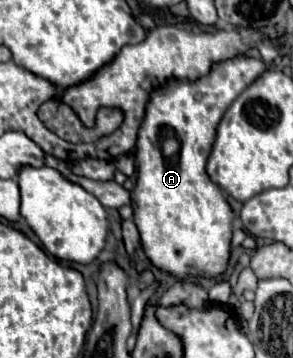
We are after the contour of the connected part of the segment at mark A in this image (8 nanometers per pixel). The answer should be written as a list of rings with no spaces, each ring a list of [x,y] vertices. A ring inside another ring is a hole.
[[[238,56],[234,60],[218,62],[210,70],[208,76],[196,82],[178,82],[172,80],[164,88],[156,90],[150,96],[146,106],[146,118],[138,132],[136,146],[136,164],[138,178],[136,186],[130,190],[134,224],[140,230],[140,240],[150,262],[170,272],[172,276],[186,280],[190,276],[196,278],[218,278],[226,272],[230,260],[230,240],[232,240],[232,208],[226,202],[218,184],[214,184],[206,172],[206,160],[212,152],[212,144],[216,140],[216,128],[226,108],[236,100],[236,96],[248,88],[262,72],[266,64],[256,58]]]

